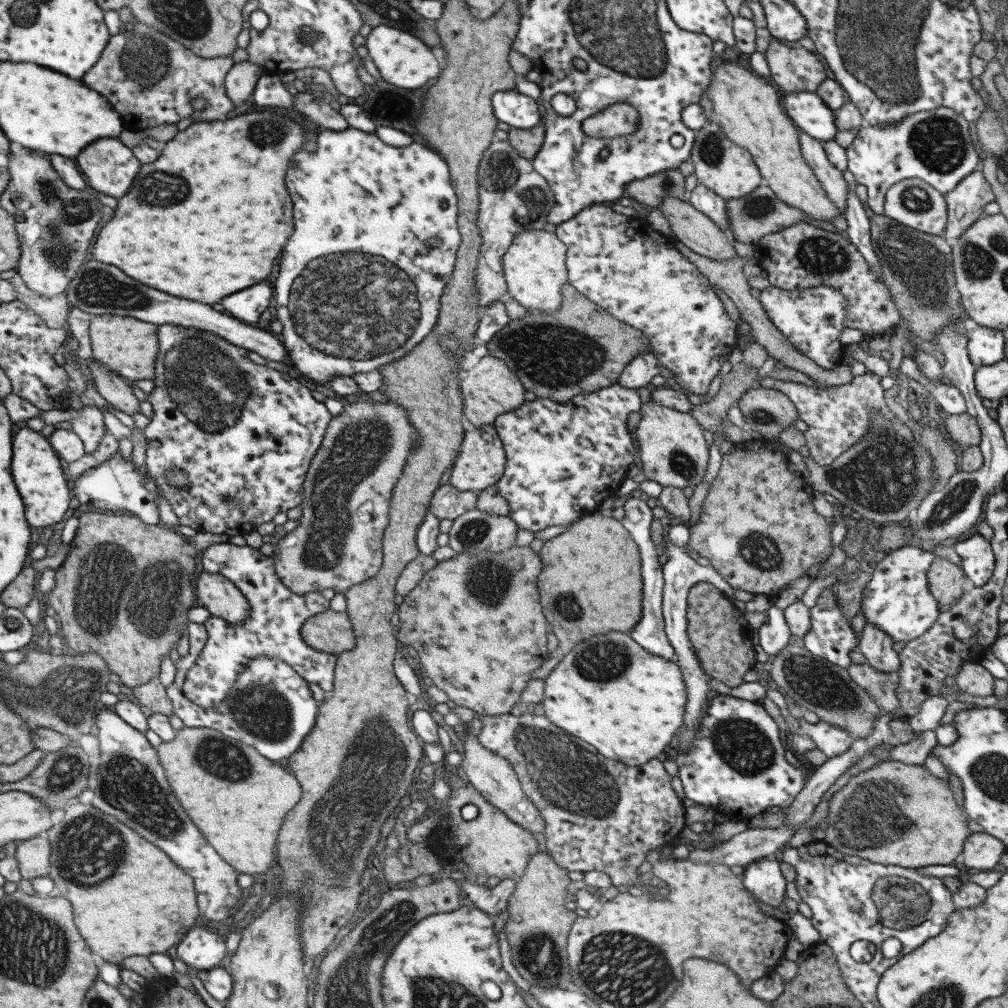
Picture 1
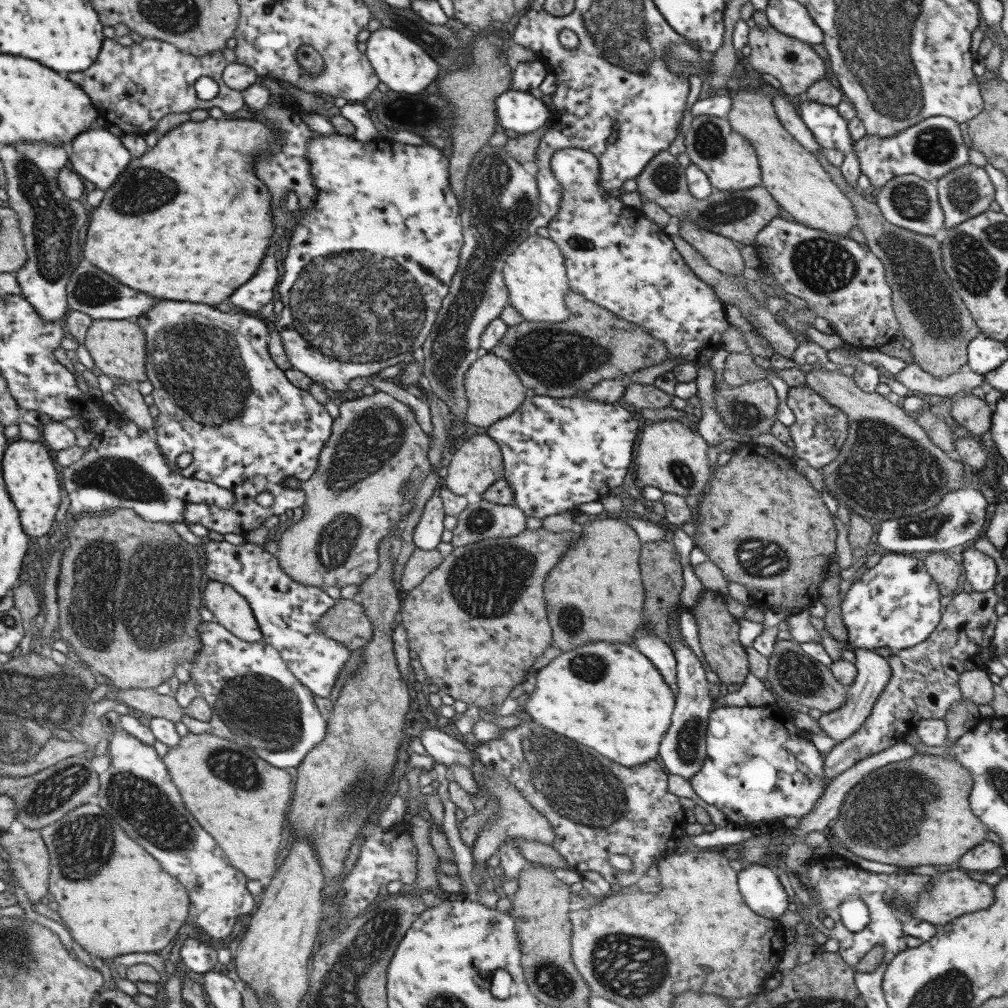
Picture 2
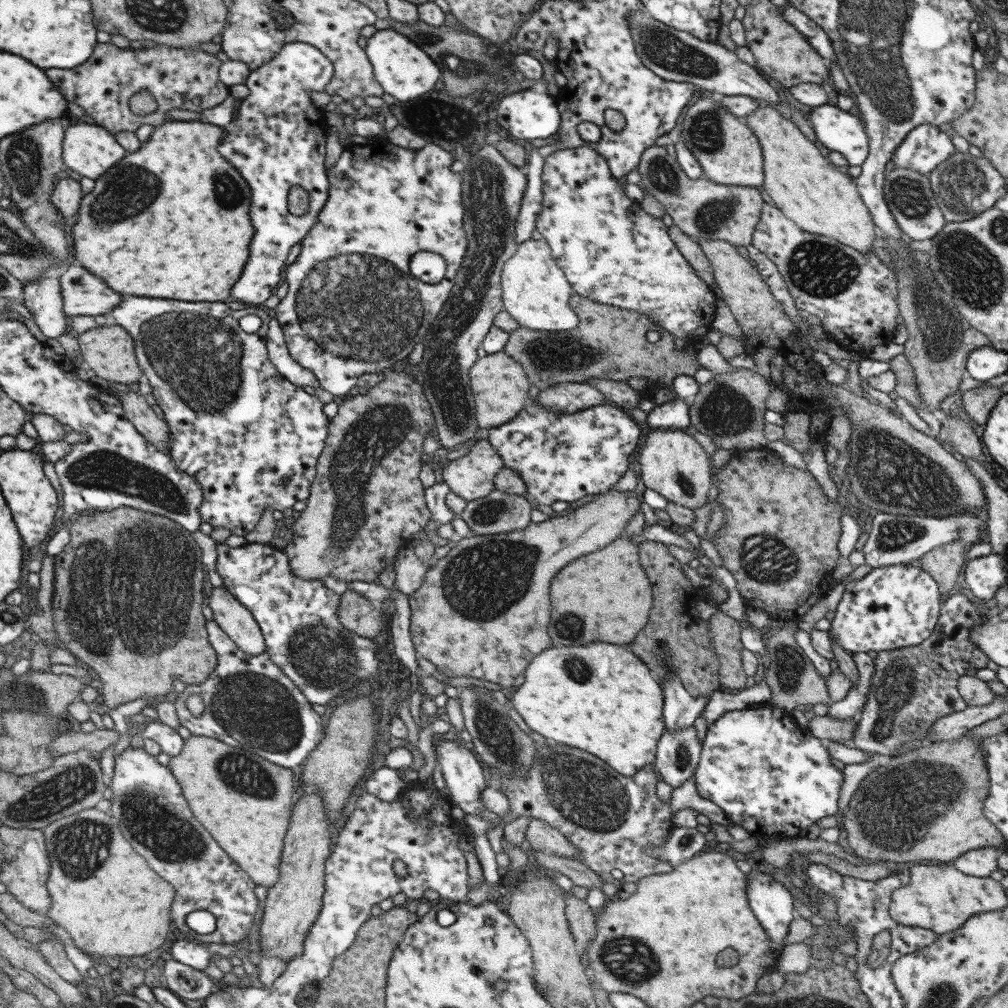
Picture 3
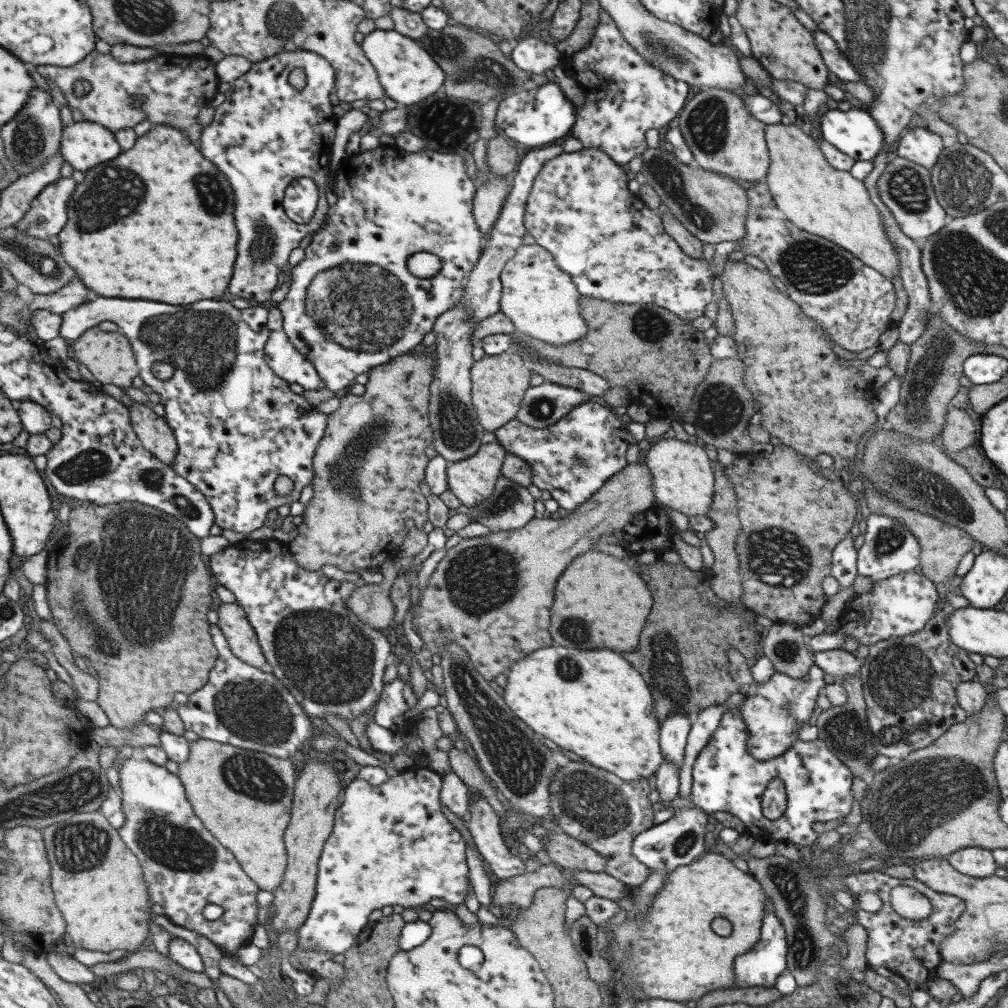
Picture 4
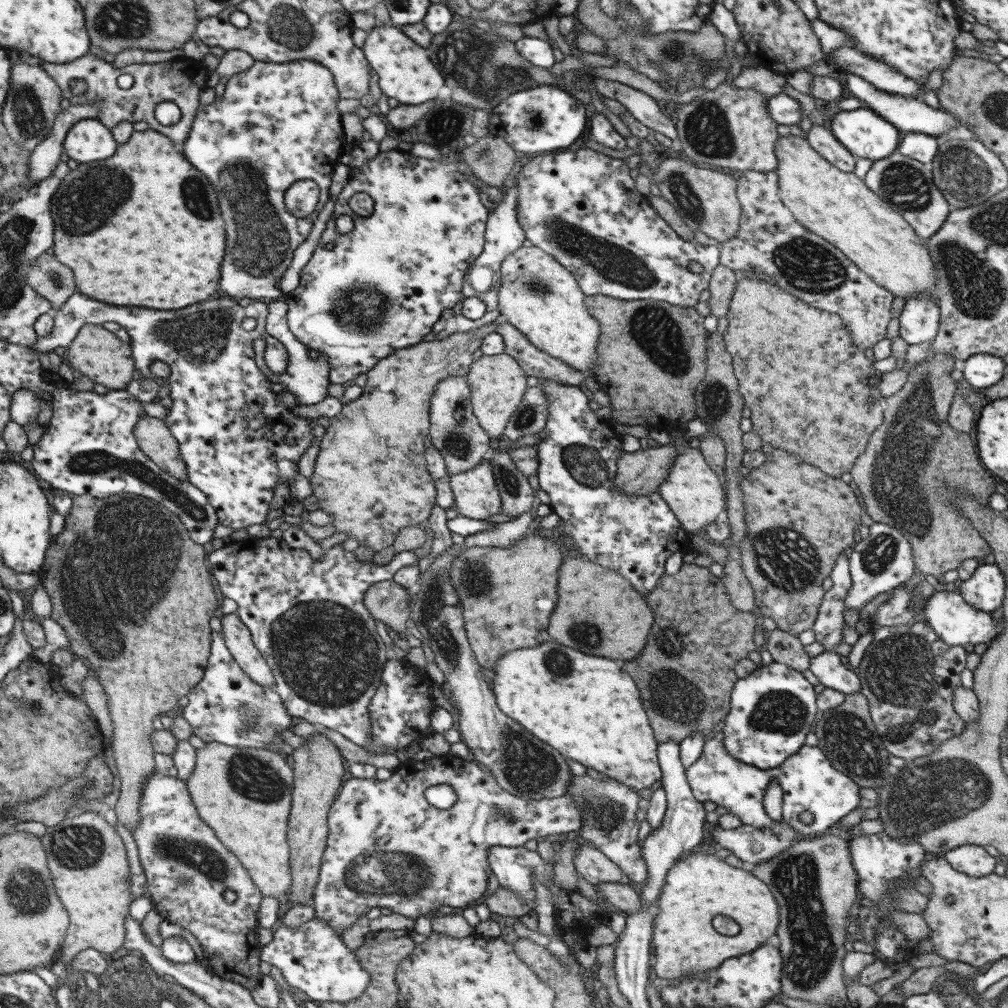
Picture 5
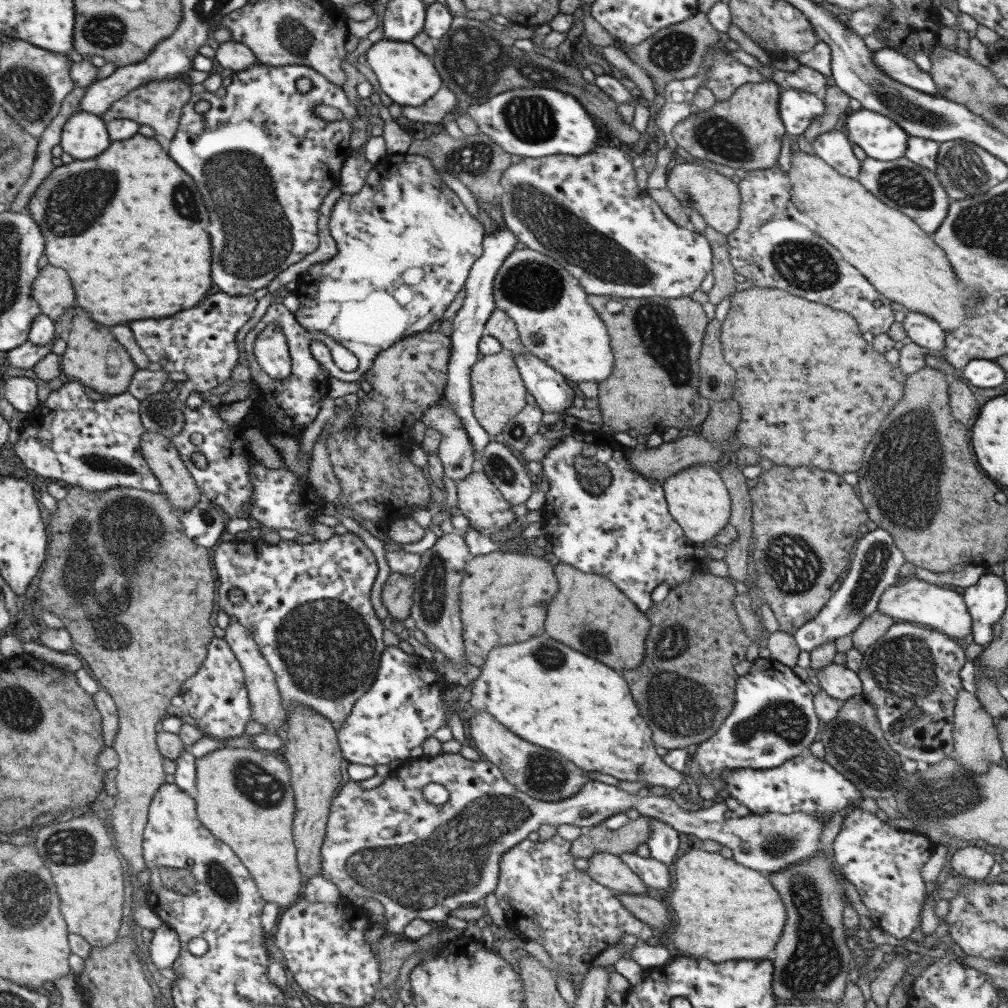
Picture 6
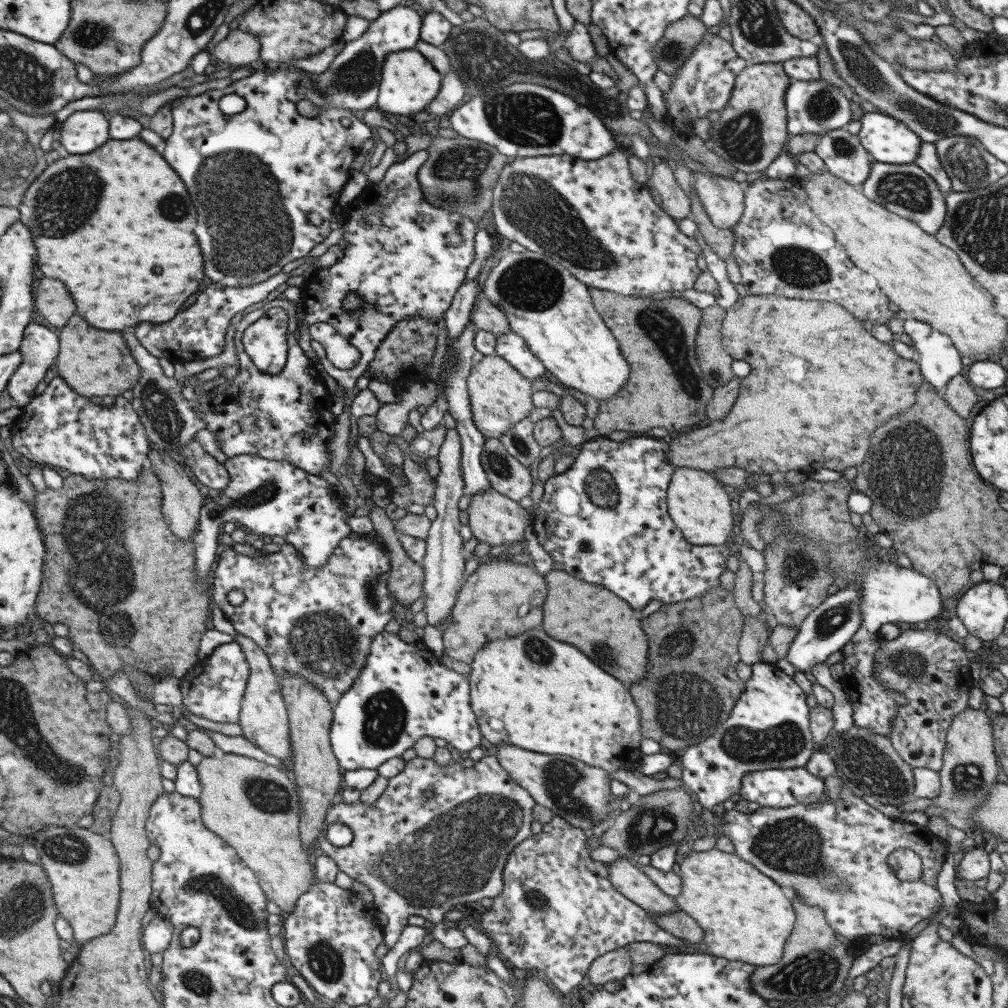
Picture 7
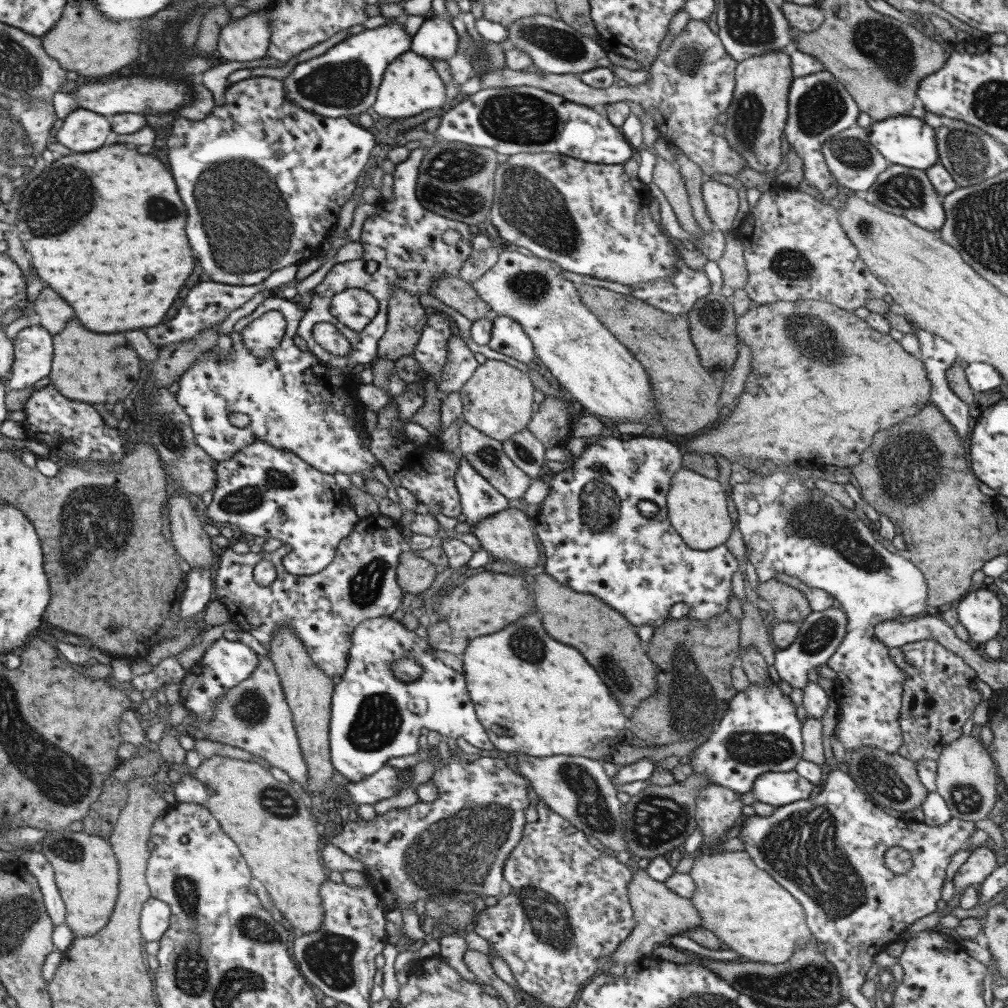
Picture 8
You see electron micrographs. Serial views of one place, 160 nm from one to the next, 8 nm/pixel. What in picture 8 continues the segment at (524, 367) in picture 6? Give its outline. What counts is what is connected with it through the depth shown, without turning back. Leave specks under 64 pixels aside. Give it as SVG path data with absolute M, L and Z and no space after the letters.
M494 315L491 327L491 336L486 344L517 362L529 364L533 360L534 352L529 337L514 320L506 316Z

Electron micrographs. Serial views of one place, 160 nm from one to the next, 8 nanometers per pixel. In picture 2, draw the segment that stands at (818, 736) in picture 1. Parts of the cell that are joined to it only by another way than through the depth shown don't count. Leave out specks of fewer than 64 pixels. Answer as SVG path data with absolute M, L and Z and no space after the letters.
M851 648L854 651L856 675L851 684L845 686L844 703L833 712L821 713L816 720L820 731L826 737L833 739L836 743L849 738L862 724L870 713L873 703L877 700L879 693L888 683L891 669L885 658L881 657L875 649Z

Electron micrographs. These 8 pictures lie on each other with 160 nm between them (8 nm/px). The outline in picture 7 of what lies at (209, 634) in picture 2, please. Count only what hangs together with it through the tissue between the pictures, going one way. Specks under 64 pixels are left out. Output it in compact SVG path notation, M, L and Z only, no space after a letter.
M235 642L214 647L209 655L180 677L181 702L188 712L213 722L238 722L240 702L248 677L248 664Z

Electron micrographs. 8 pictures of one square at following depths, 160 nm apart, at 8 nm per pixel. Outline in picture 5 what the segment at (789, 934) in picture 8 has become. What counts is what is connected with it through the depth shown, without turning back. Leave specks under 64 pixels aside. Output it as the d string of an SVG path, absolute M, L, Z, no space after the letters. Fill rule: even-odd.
M694 850L679 859L665 875L657 899L659 913L652 924L654 948L651 973L658 981L676 984L685 977L697 977L719 969L725 958L747 954L763 944L777 928L777 904L761 880L747 870L727 865L708 852ZM715 914L725 914L739 926L739 934L721 936L711 928Z

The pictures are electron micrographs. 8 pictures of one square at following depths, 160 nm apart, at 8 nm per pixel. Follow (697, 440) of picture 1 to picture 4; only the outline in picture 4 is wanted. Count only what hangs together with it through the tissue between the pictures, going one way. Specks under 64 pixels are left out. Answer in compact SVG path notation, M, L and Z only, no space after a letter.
M674 438L655 439L645 453L645 467L651 473L654 501L688 516L704 515L713 500L714 476L703 444L691 444Z

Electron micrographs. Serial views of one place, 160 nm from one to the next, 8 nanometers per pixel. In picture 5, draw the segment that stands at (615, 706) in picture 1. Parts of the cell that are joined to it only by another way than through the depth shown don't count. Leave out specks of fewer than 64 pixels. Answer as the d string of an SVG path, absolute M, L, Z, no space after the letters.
M545 642L535 648L506 652L497 659L493 672L495 677L489 682L499 710L521 724L535 738L559 750L559 754L565 754L567 758L577 760L581 766L593 768L635 791L661 780L662 774L656 759L657 743L647 724L639 692L631 676L619 670L617 662L599 656L587 656L557 642Z

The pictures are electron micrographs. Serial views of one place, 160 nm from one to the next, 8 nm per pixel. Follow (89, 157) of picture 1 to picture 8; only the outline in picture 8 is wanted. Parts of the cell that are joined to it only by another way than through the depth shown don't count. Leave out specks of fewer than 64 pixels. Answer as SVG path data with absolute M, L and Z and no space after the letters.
M76 108L52 132L57 143L71 152L97 150L107 134L111 134L109 122L101 114Z

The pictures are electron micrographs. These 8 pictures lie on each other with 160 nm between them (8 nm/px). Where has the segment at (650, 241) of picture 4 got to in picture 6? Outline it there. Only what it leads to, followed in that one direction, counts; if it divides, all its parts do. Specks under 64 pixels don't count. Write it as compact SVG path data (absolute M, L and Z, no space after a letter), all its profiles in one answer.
M595 145L589 152L579 156L549 155L541 158L527 158L517 164L508 166L499 179L499 197L501 198L501 210L505 228L509 229L519 242L527 248L540 252L555 260L556 264L563 267L571 276L578 280L579 286L587 295L610 296L619 299L646 299L659 297L665 299L689 297L705 278L705 274L712 270L711 249L707 239L702 233L691 230L690 227L679 227L663 214L657 203L648 195L645 188L636 184L636 172L631 167L633 153L631 149L603 147Z

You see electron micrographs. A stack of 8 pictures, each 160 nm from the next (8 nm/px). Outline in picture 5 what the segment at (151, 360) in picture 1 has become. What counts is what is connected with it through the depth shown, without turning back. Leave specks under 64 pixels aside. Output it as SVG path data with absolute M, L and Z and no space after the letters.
M83 326L67 346L63 361L75 370L76 375L87 376L96 387L102 384L107 390L124 389L133 376L134 360L129 346L101 326Z

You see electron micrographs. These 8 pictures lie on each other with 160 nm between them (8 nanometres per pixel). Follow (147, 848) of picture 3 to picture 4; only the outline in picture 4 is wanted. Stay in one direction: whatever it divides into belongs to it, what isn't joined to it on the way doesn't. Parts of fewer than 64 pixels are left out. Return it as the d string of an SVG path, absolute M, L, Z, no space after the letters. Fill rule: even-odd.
M125 759L118 768L118 788L120 807L124 821L117 830L125 846L137 856L143 878L149 884L147 892L151 904L159 904L166 919L165 923L193 930L197 935L212 942L223 955L230 955L239 947L250 942L253 926L257 922L258 886L243 872L231 852L213 840L213 836L201 826L193 816L191 805L184 795L184 788L176 775L169 773L163 766L144 760ZM207 904L217 904L222 914L215 920L206 920L201 912Z

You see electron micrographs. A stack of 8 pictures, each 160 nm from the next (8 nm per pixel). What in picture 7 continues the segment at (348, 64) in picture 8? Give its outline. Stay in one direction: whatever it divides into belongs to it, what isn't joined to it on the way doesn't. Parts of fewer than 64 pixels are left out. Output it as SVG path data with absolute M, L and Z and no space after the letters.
M395 6L387 12L380 14L378 18L369 22L366 31L359 38L345 42L344 48L335 56L329 67L321 73L310 73L310 81L314 89L324 96L324 99L337 110L366 110L370 109L372 104L376 103L378 95L378 84L380 79L380 70L383 59L391 52L414 49L417 40L419 40L421 16L411 7Z

